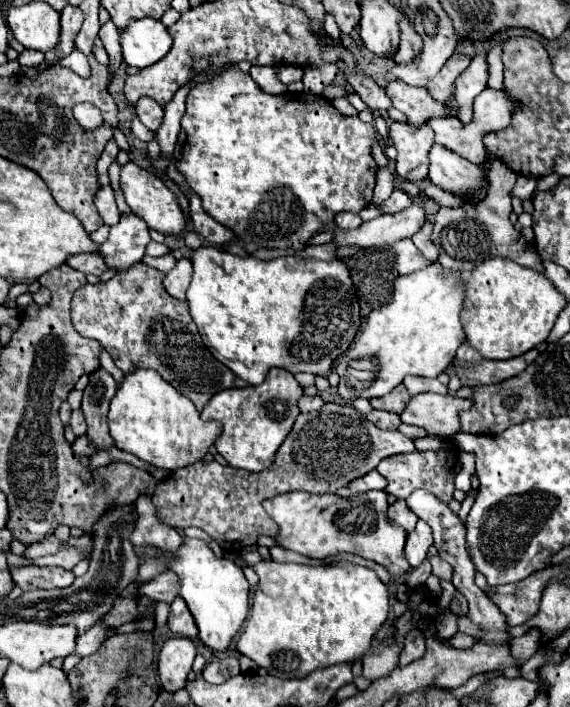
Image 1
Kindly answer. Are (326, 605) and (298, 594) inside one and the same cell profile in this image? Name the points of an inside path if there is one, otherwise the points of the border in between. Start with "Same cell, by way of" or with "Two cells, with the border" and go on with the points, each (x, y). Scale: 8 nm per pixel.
Same cell, by way of (324, 606), (312, 599)

